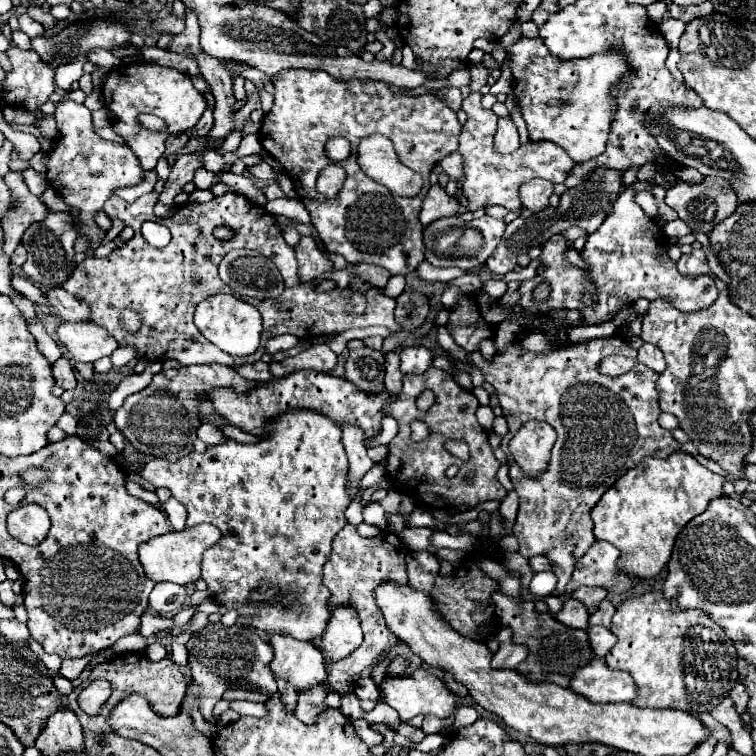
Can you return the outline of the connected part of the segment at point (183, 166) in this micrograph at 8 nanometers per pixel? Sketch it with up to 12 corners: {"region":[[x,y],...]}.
{"region":[[202,152],[182,154],[170,168],[162,204],[174,204],[176,194],[192,182],[202,164]]}

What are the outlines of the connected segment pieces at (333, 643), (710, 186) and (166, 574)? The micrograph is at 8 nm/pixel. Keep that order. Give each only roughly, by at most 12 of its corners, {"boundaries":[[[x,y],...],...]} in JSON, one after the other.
{"boundaries":[[[340,604],[320,640],[326,664],[350,656],[362,642],[356,608]],[[728,182],[674,184],[664,202],[710,236],[738,206]],[[200,524],[138,548],[152,582],[192,584],[220,530]]]}

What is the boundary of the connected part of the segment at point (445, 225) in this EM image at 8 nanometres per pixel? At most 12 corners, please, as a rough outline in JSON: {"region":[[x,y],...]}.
{"region":[[490,216],[436,220],[424,230],[434,266],[480,266],[504,236]]}

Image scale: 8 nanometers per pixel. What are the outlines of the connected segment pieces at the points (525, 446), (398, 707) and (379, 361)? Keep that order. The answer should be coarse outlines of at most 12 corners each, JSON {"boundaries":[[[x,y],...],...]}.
{"boundaries":[[[546,422],[520,428],[520,470],[548,468],[556,432]],[[426,670],[384,678],[400,720],[448,718],[454,694]],[[350,350],[344,376],[364,392],[384,388],[384,354]]]}

